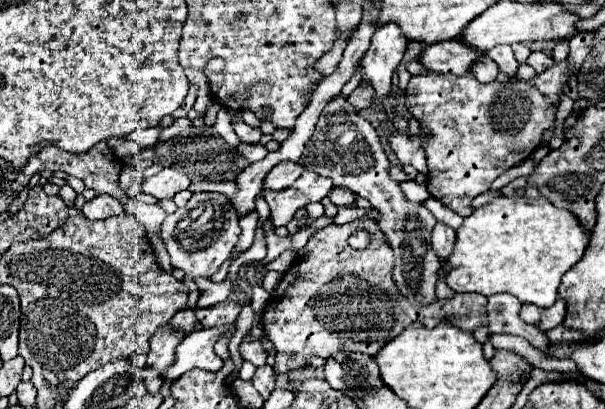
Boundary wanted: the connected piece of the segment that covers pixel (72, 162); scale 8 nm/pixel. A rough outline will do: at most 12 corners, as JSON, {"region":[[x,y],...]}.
{"region":[[106,142],[82,154],[52,148],[52,172],[80,178],[120,202],[122,160]]}

